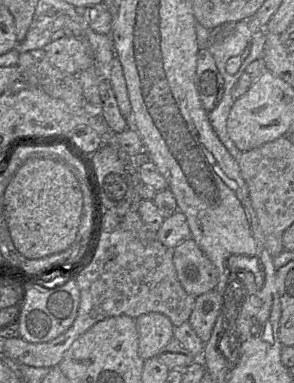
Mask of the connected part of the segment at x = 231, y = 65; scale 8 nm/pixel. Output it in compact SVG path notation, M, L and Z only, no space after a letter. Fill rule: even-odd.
M253 17L250 21L241 20L233 24L226 24L219 27L219 29L212 29L210 31L213 31L213 41L211 41L208 49L213 56L218 71L223 78L223 94L217 106L208 113L208 119L222 144L232 157L238 161L242 152L235 146L226 130L227 118L232 105L236 100L232 95L232 90L246 67L254 60L263 56L267 34L264 27L258 26L257 23L254 23Z

